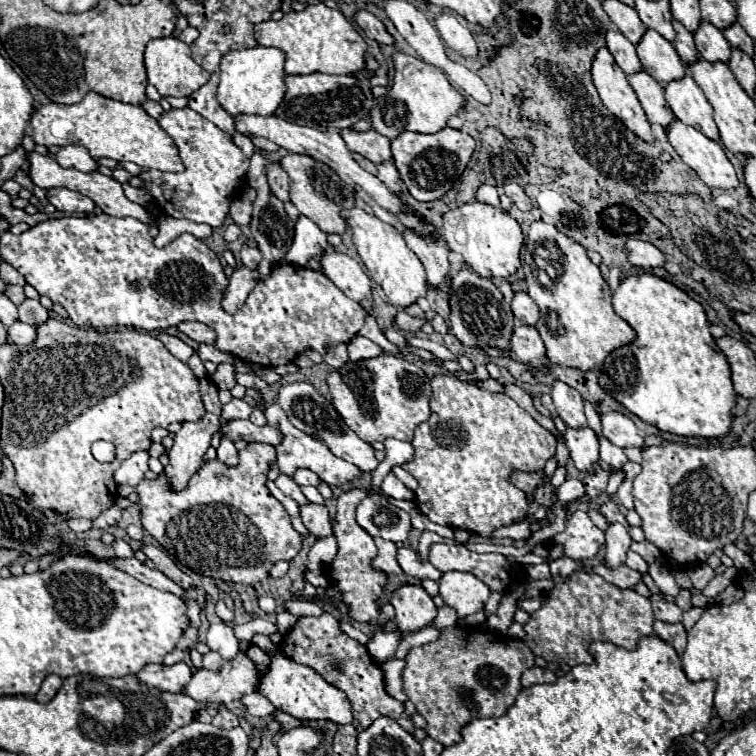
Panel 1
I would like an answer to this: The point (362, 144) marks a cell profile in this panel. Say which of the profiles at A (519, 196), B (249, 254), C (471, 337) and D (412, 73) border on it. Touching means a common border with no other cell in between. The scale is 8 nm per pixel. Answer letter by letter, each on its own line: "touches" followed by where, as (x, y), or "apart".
A: apart
B: apart
C: apart
D: touches (380, 133)

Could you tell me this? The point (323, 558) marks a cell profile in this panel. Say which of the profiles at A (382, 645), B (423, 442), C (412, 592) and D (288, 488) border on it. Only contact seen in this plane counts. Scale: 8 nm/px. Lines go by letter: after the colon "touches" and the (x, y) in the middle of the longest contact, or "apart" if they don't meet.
A: apart
B: apart
C: apart
D: apart

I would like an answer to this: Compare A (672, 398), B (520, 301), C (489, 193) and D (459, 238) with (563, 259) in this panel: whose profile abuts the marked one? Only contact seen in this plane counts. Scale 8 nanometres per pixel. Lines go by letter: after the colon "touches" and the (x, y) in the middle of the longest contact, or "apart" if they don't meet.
A: touches (626, 322)
B: touches (536, 306)
C: apart
D: touches (521, 253)

